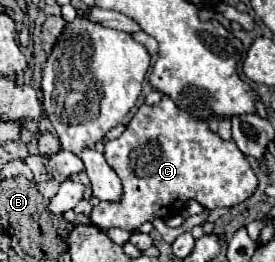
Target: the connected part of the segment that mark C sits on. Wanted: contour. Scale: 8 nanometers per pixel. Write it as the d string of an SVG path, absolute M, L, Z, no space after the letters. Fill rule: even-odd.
M166 95L154 107L142 105L136 111L136 115L130 119L130 123L126 125L126 131L118 139L104 143L104 157L106 157L108 165L120 177L124 193L122 193L120 201L114 201L114 203L101 201L93 207L90 219L102 231L108 231L112 227L134 231L142 223L154 221L156 217L164 219L164 217L174 217L176 213L180 215L186 209L190 199L198 201L206 209L232 207L232 205L238 205L238 203L250 199L258 187L258 179L256 179L246 155L238 149L236 141L222 139L218 133L214 133L208 127L208 123L204 119L196 119L188 111L180 109ZM94 215L100 215L100 221L94 221Z

